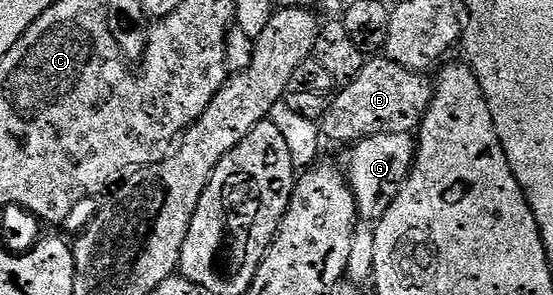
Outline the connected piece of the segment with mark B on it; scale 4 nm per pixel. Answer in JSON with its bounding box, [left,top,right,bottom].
[321,55,434,145]

